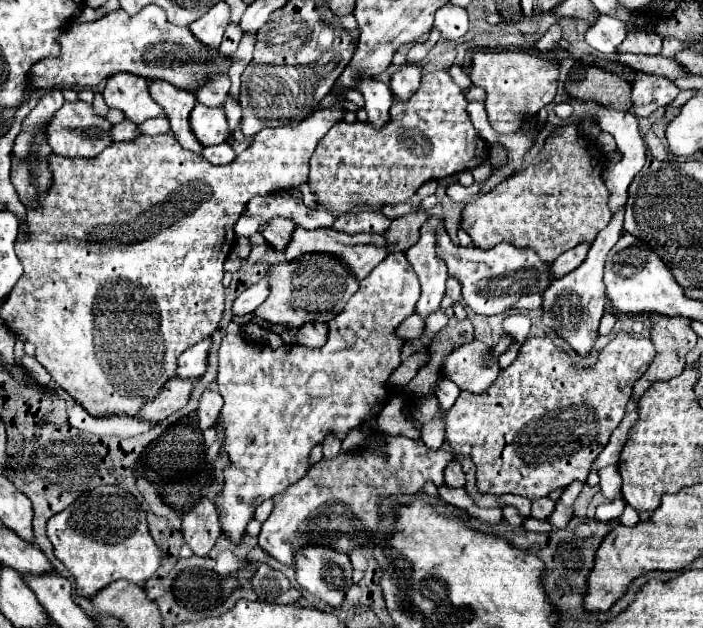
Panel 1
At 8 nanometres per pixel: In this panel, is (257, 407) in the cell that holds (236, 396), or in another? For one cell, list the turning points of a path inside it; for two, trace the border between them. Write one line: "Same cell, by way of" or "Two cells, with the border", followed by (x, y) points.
Same cell, by way of (245, 404)

